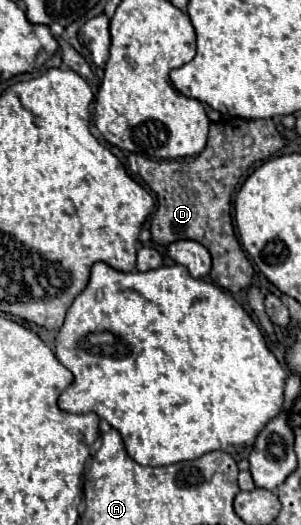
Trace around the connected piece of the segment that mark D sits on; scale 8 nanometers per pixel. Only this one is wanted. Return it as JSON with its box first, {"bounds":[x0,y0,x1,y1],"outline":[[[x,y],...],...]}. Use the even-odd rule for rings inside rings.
{"bounds":[129,119,285,293],"outline":[[[237,119],[237,123],[211,123],[205,151],[191,159],[191,163],[155,161],[131,153],[129,169],[141,177],[143,183],[147,183],[147,187],[157,195],[157,211],[149,227],[153,243],[169,245],[179,239],[193,239],[203,243],[215,263],[211,269],[211,279],[231,293],[247,289],[253,279],[253,267],[245,257],[231,225],[231,193],[235,191],[241,175],[249,171],[251,165],[273,157],[279,149],[285,147],[285,143],[285,137],[279,135],[271,119]],[[245,129],[249,135],[247,147]]]}

